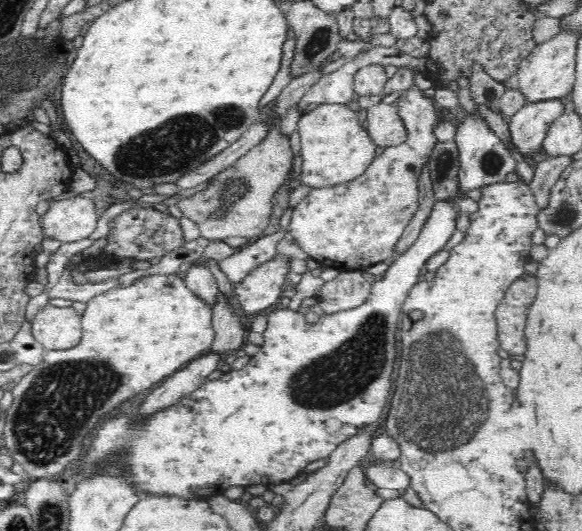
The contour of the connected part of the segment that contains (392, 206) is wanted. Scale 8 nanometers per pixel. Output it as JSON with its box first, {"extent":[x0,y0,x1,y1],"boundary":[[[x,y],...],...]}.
{"extent":[287,87,438,269],"boundary":[[[414,87],[400,93],[395,106],[406,132],[402,143],[376,151],[366,166],[366,171],[362,171],[362,175],[356,179],[312,187],[302,201],[292,206],[287,227],[290,231],[288,237],[295,240],[304,253],[328,268],[362,269],[380,261],[394,259],[398,253],[393,253],[393,247],[404,227],[414,219],[414,214],[418,211],[418,180],[422,179],[422,169],[426,167],[430,152],[437,142],[433,129],[438,117],[432,98],[424,96],[422,91]]]}

